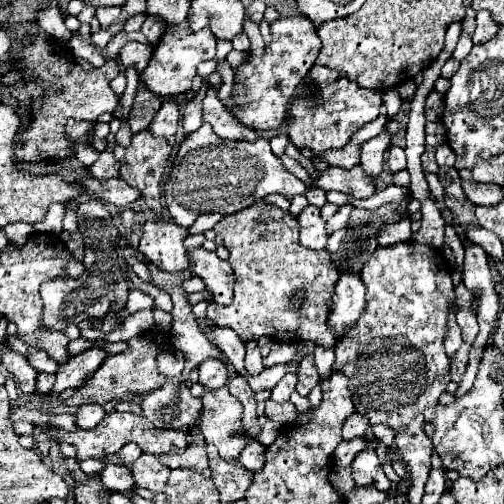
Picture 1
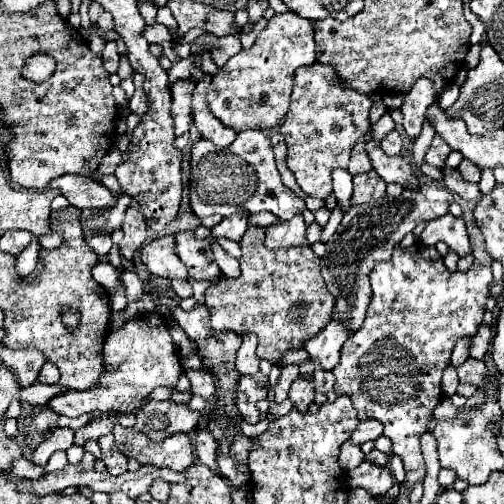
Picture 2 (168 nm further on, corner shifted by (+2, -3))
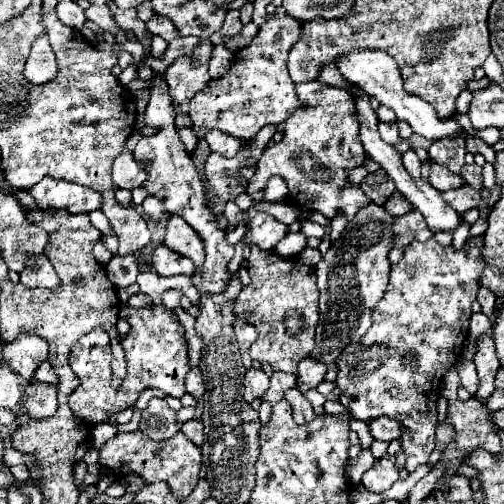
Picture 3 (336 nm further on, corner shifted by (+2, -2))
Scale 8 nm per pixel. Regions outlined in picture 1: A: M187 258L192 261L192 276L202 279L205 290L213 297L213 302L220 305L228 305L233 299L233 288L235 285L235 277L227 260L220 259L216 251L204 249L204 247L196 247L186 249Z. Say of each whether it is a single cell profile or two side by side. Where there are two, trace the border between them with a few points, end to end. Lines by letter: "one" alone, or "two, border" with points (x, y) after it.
A: one

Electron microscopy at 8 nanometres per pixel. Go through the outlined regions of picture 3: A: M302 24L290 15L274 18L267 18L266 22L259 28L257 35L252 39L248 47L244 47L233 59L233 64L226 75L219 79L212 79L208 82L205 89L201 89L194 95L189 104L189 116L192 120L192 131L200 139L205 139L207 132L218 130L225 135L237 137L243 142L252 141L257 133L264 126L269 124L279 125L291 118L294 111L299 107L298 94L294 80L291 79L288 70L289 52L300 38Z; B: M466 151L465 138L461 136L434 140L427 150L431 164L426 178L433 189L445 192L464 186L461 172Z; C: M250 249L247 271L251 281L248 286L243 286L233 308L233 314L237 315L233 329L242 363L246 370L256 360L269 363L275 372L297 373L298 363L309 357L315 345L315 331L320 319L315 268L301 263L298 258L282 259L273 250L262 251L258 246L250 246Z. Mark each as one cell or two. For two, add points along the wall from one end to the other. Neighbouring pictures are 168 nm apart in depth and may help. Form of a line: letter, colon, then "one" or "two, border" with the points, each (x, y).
A: one
B: two, border (431, 162), (437, 162), (460, 176)
C: two, border (237, 317), (246, 316), (257, 330), (258, 336), (248, 350), (252, 360)

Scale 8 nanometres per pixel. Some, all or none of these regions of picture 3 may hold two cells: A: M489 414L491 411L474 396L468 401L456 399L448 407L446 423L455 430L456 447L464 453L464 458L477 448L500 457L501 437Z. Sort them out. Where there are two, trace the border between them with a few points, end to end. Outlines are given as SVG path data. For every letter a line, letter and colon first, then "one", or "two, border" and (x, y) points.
A: one

